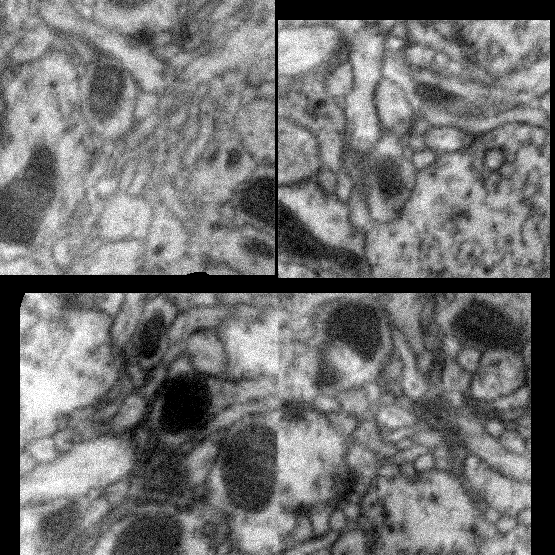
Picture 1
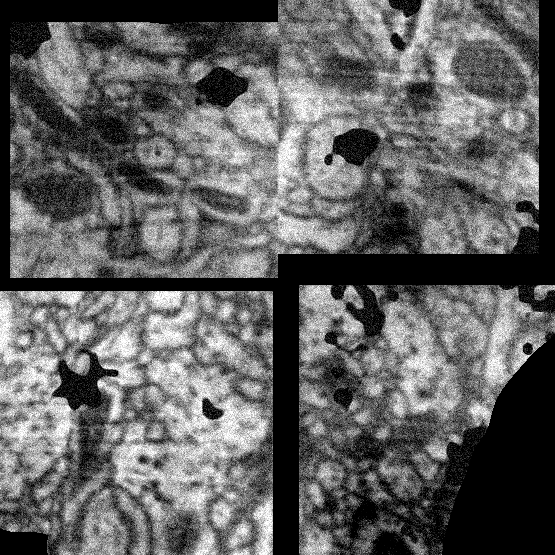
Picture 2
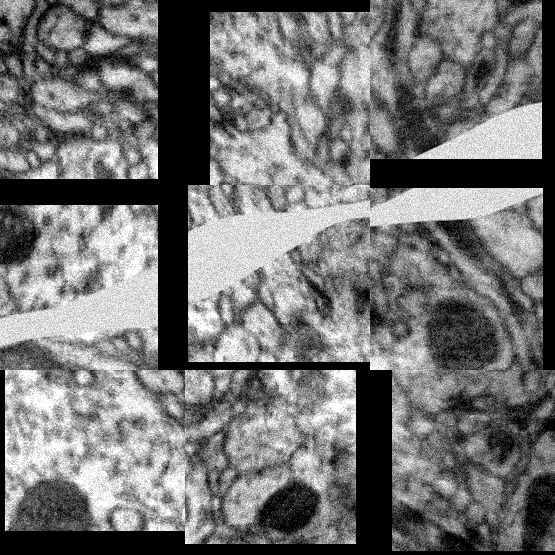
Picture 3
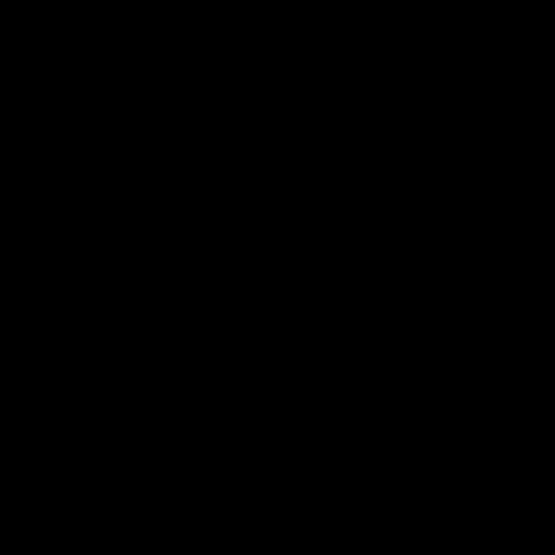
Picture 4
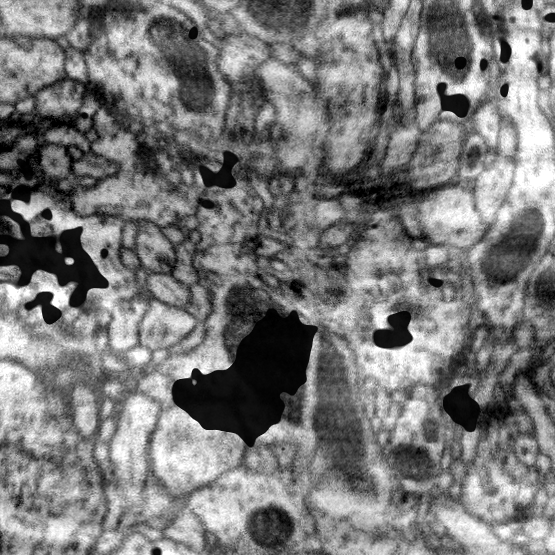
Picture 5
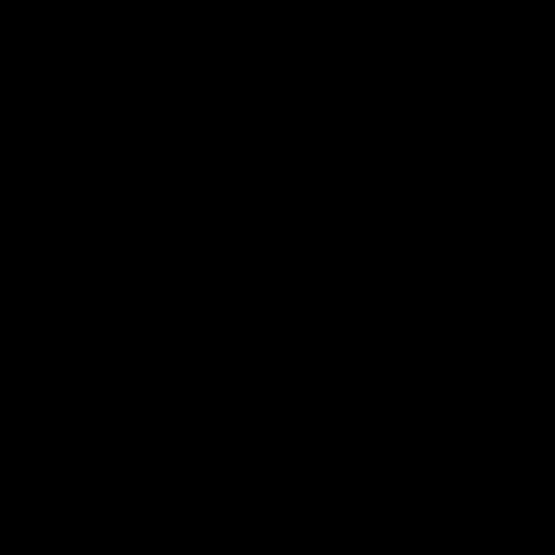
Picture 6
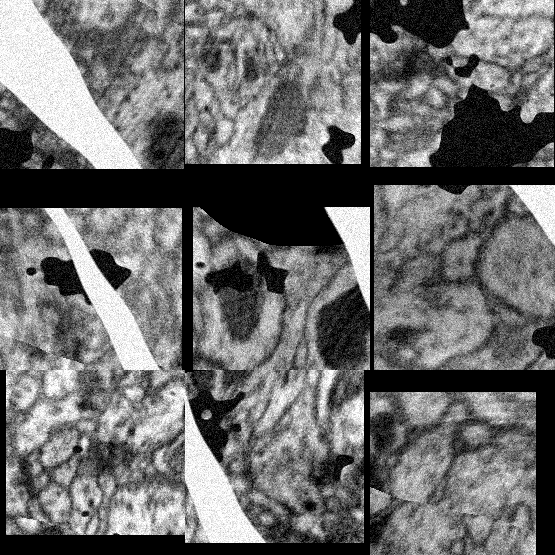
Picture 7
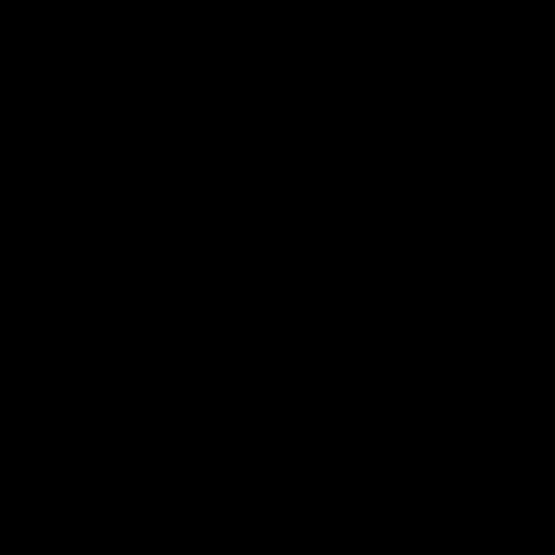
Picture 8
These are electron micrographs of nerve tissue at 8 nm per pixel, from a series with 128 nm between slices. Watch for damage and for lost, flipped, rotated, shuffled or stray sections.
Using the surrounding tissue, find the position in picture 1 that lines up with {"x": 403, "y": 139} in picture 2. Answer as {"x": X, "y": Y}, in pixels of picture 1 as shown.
{"x": 223, "y": 71}

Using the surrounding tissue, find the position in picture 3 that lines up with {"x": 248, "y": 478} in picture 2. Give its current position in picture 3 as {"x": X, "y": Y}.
{"x": 57, "y": 152}

